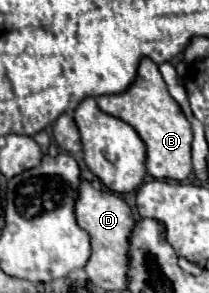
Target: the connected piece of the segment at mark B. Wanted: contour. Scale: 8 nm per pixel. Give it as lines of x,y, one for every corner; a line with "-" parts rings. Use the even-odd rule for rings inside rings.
142,59
138,67
136,81
126,89
124,93
118,95
102,95
96,99
98,107
128,125
132,125
142,141
146,143
146,169
154,179
174,179
174,181
184,181
192,173
192,127
188,119
182,115
182,109
174,99
170,97
166,83
158,71
158,65
150,59

